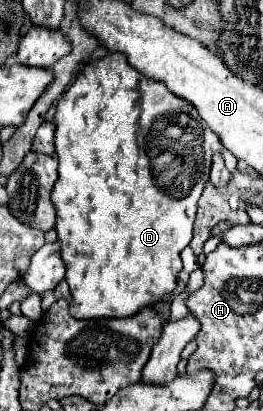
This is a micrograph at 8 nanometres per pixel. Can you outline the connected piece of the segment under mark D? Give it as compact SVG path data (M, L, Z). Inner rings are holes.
M107 54L105 58L91 62L81 70L81 74L73 82L73 86L63 94L63 98L57 104L55 126L57 126L55 150L57 150L57 158L59 158L59 178L51 190L51 202L53 202L55 212L57 212L55 230L57 230L57 240L61 244L61 258L63 258L65 268L67 268L65 282L69 284L71 298L73 298L71 300L71 316L75 316L77 320L129 318L131 314L135 314L143 308L153 308L161 300L169 298L177 286L179 272L183 270L179 254L191 242L191 230L193 230L193 222L195 222L197 200L203 192L203 186L209 180L211 156L213 156L213 152L221 150L219 138L205 126L205 122L199 118L197 110L191 104L187 106L187 102L183 98L177 98L175 94L171 94L167 90L167 86L163 86L163 82L155 82L151 78L145 78L137 70L133 70L129 66L129 62L123 58L123 54ZM155 120L165 120L167 124L181 124L183 134L175 140L165 138L163 132L157 130L157 124L153 124L153 128L151 128L151 122L155 122ZM171 170L179 170L179 174L173 176Z

